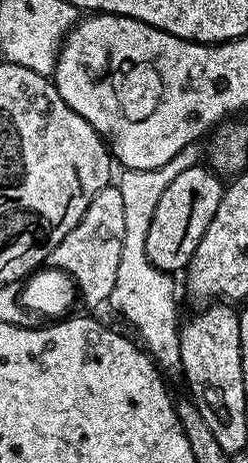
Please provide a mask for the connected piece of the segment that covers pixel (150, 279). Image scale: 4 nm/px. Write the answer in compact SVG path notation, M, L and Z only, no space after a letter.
M172 162L144 172L127 170L122 173L124 176L120 180L118 177L117 185L122 195L122 205L125 206L125 236L117 278L114 279L109 299L109 307L120 312L135 327L134 335L141 341L147 355L155 361L160 373L180 381L184 375L179 341L181 319L179 308L175 305L176 277L170 272L162 272L153 266L153 262L149 262L145 238L149 234L149 222L153 222L153 210L157 210L157 202L161 202L161 194L165 194L165 186L169 186L169 182L181 174L183 167L182 163Z

